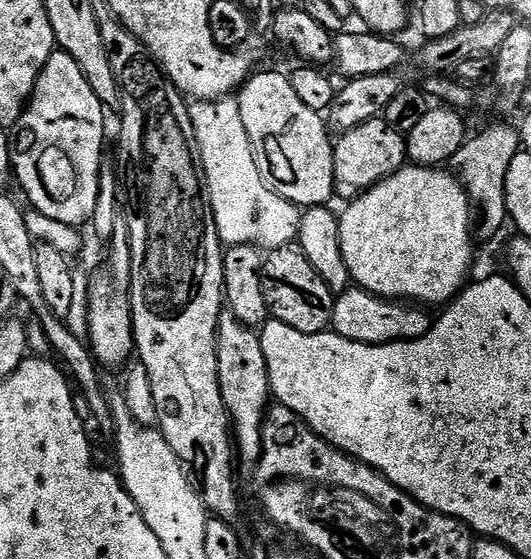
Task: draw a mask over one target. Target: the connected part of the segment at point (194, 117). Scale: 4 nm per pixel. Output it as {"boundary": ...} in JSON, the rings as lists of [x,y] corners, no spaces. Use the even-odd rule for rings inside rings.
{"boundary":[[[238,96],[195,101],[188,104],[187,110],[193,123],[199,158],[203,164],[207,200],[215,213],[220,241],[227,247],[258,245],[263,251],[292,244],[299,236],[300,206],[277,195],[261,179],[261,171],[257,171],[257,163],[253,159],[249,135],[245,135],[245,123],[241,123]]]}

